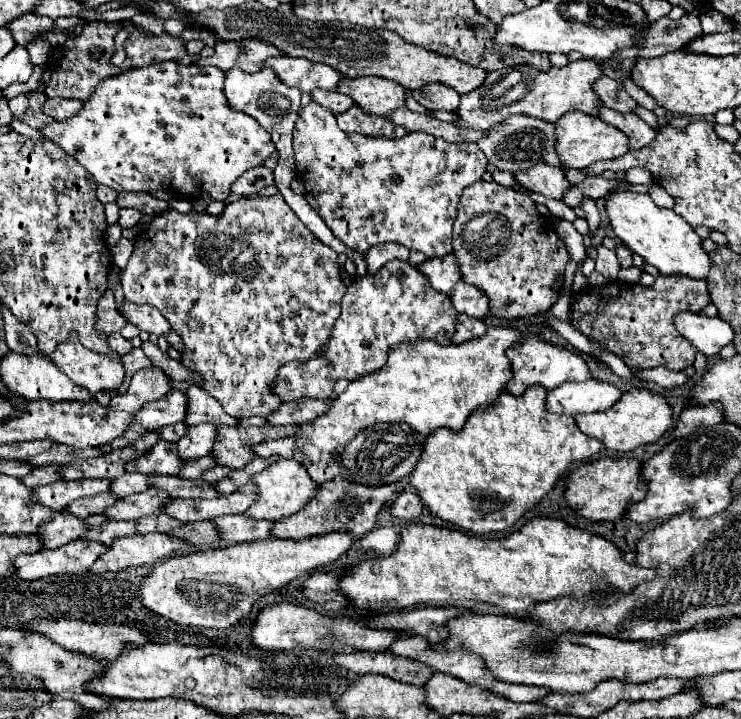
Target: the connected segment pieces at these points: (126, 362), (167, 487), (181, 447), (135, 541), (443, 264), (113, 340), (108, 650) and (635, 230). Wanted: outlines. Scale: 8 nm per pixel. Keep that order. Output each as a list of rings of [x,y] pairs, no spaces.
[[[134,348],[132,352],[124,354],[120,362],[124,366],[125,376],[122,385],[119,387],[120,390],[117,391],[118,394],[122,394],[128,388],[128,384],[135,372],[140,370],[140,368],[150,368],[150,360],[144,356],[144,352],[140,352],[140,348]]]
[[[152,476],[150,484],[164,490],[172,498],[212,498],[216,490],[212,484],[200,480],[180,480],[178,476]]]
[[[198,424],[188,428],[188,432],[176,442],[180,460],[192,460],[200,456],[208,456],[214,444],[216,426],[214,424]]]
[[[136,534],[126,538],[116,538],[104,554],[90,566],[90,572],[118,572],[130,566],[156,564],[158,560],[170,558],[174,554],[184,554],[192,550],[190,544],[172,538],[168,534]]]
[[[452,254],[442,258],[430,258],[424,264],[420,264],[418,270],[430,280],[432,288],[436,288],[442,294],[452,292],[452,286],[460,280],[460,268]]]
[[[110,334],[108,336],[108,346],[110,346],[110,350],[112,352],[116,352],[116,354],[124,354],[126,350],[132,350],[132,344],[126,340],[126,338],[122,338],[122,334]]]
[[[34,620],[26,628],[32,632],[44,632],[44,636],[48,636],[52,642],[72,652],[84,652],[86,656],[106,662],[114,662],[126,646],[144,646],[150,642],[150,638],[142,630],[126,624],[90,624],[82,620]]]
[[[630,190],[612,192],[606,198],[606,212],[616,238],[620,238],[632,252],[640,254],[648,264],[656,266],[662,276],[682,274],[690,278],[706,278],[710,258],[700,246],[700,236],[674,210],[656,206],[650,194],[638,194]]]

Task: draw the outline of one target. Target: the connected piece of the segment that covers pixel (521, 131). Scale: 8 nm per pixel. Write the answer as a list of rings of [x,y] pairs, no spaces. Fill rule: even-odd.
[[[510,116],[508,120],[504,120],[504,124],[496,124],[496,128],[480,138],[478,148],[498,170],[518,172],[540,162],[560,168],[560,162],[556,162],[556,152],[552,152],[554,142],[554,124],[544,124],[544,120],[530,120],[528,116]]]

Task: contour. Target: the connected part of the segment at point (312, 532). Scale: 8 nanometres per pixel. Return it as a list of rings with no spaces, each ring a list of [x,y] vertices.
[[[334,478],[330,482],[318,484],[316,496],[296,514],[282,518],[280,522],[274,522],[272,536],[274,538],[292,538],[292,540],[304,540],[310,536],[320,536],[328,532],[348,532],[352,540],[362,538],[366,532],[370,532],[376,524],[376,516],[382,510],[384,504],[388,504],[392,498],[396,498],[398,492],[402,492],[404,486],[392,484],[392,486],[362,486],[354,484],[342,478]]]

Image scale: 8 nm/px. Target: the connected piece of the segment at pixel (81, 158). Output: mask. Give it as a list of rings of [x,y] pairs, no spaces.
[[[178,62],[152,64],[152,68],[136,68],[102,80],[84,102],[82,110],[64,120],[40,128],[44,138],[58,144],[74,156],[98,184],[116,192],[150,192],[168,190],[174,196],[210,194],[212,200],[230,196],[230,186],[248,168],[260,166],[276,148],[272,138],[256,120],[244,112],[232,112],[224,104],[224,72],[214,66],[182,66]]]

